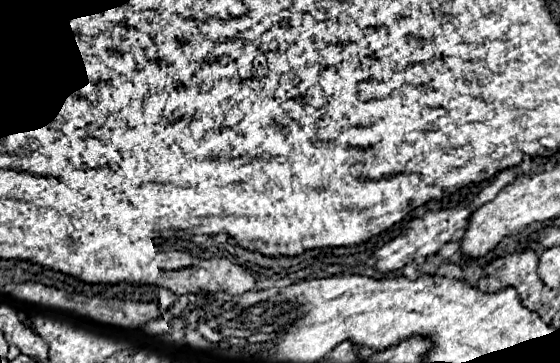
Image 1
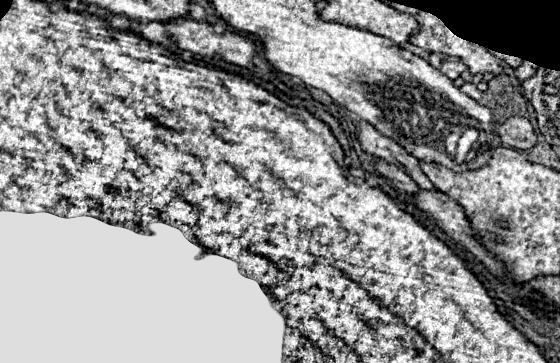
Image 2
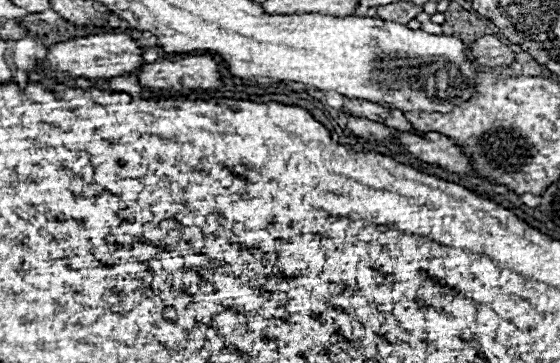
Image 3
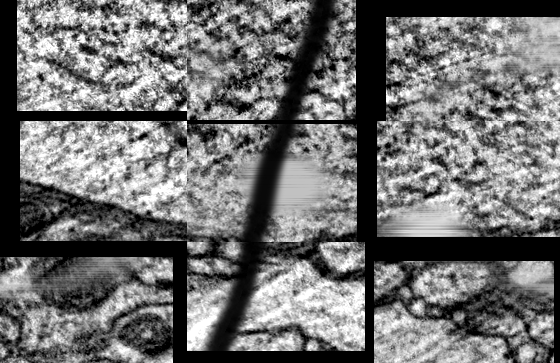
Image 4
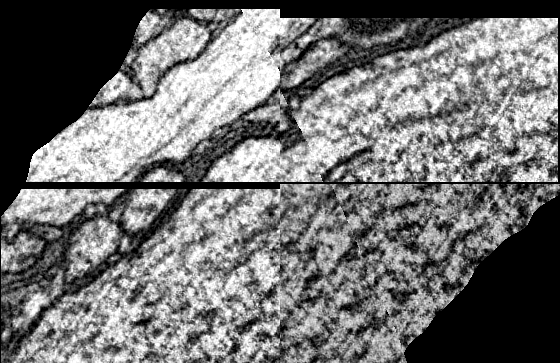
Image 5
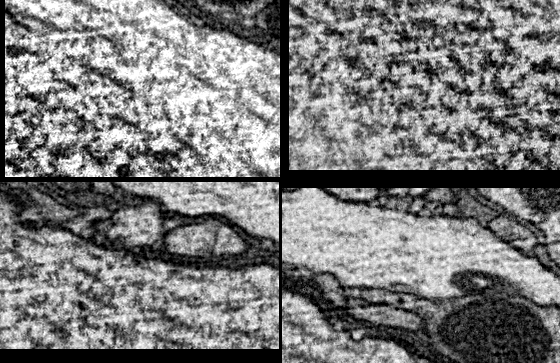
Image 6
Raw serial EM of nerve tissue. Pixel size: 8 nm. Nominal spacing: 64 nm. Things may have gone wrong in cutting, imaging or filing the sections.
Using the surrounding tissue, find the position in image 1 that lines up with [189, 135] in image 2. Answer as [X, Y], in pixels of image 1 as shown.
[368, 151]

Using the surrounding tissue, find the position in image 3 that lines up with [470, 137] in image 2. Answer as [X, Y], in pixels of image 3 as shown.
[442, 73]

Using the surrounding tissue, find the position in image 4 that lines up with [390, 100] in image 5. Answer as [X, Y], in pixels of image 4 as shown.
[175, 178]

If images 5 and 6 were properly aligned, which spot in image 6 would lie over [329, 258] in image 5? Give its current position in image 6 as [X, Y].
[551, 59]

